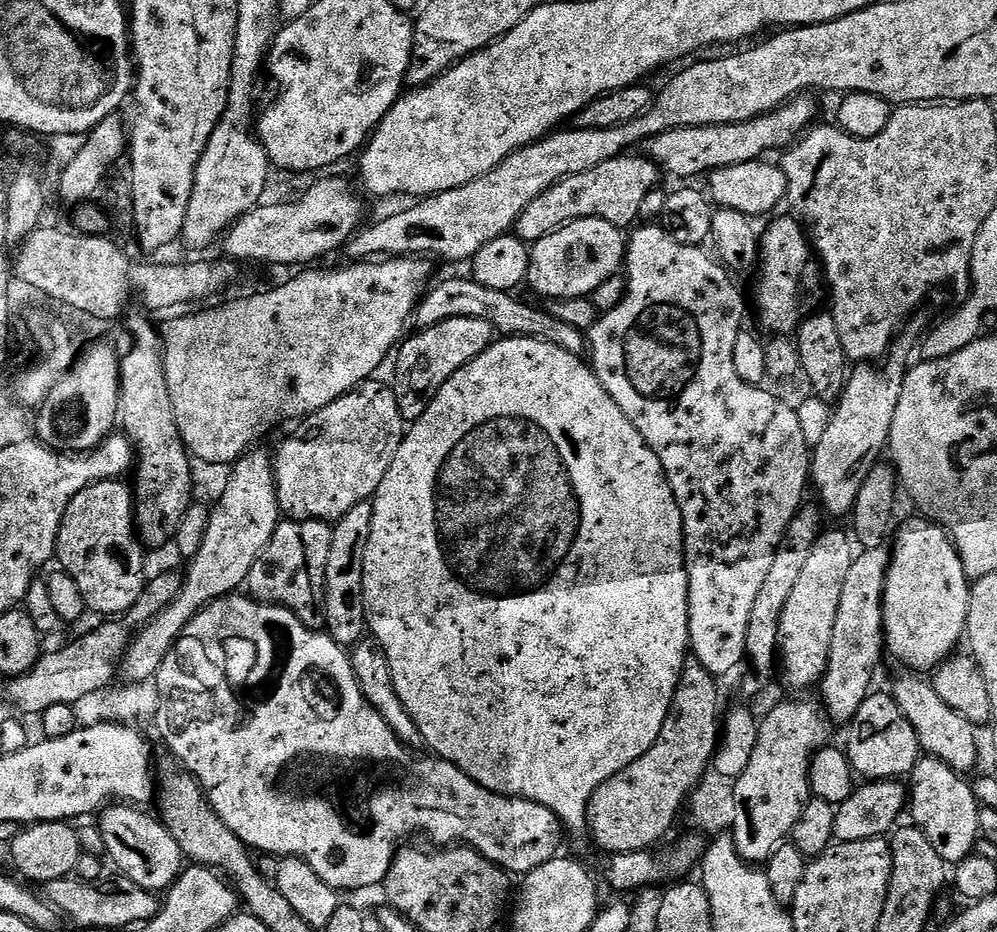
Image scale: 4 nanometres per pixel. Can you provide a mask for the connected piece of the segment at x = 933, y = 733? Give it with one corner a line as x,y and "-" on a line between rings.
904,674
893,688
890,695
896,700
902,714
914,728
920,740
920,747
933,760
940,760
955,772
969,774
980,760
980,744
976,741
977,729
962,714
958,714
932,689
927,679
916,674

